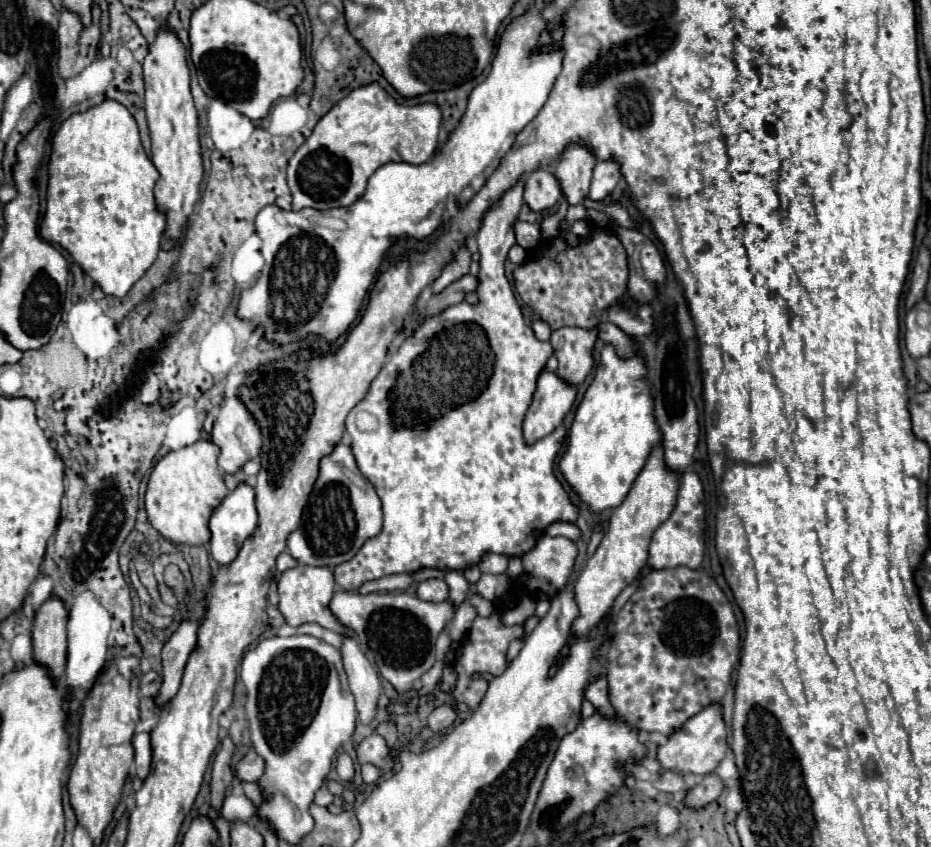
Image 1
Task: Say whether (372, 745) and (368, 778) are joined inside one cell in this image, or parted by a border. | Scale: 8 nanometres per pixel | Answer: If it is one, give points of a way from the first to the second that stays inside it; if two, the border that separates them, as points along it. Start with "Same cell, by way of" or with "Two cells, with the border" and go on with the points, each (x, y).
Two cells, with the border (358, 766), (364, 764), (373, 764), (373, 766), (377, 766), (377, 768), (380, 768), (380, 771), (383, 776)

